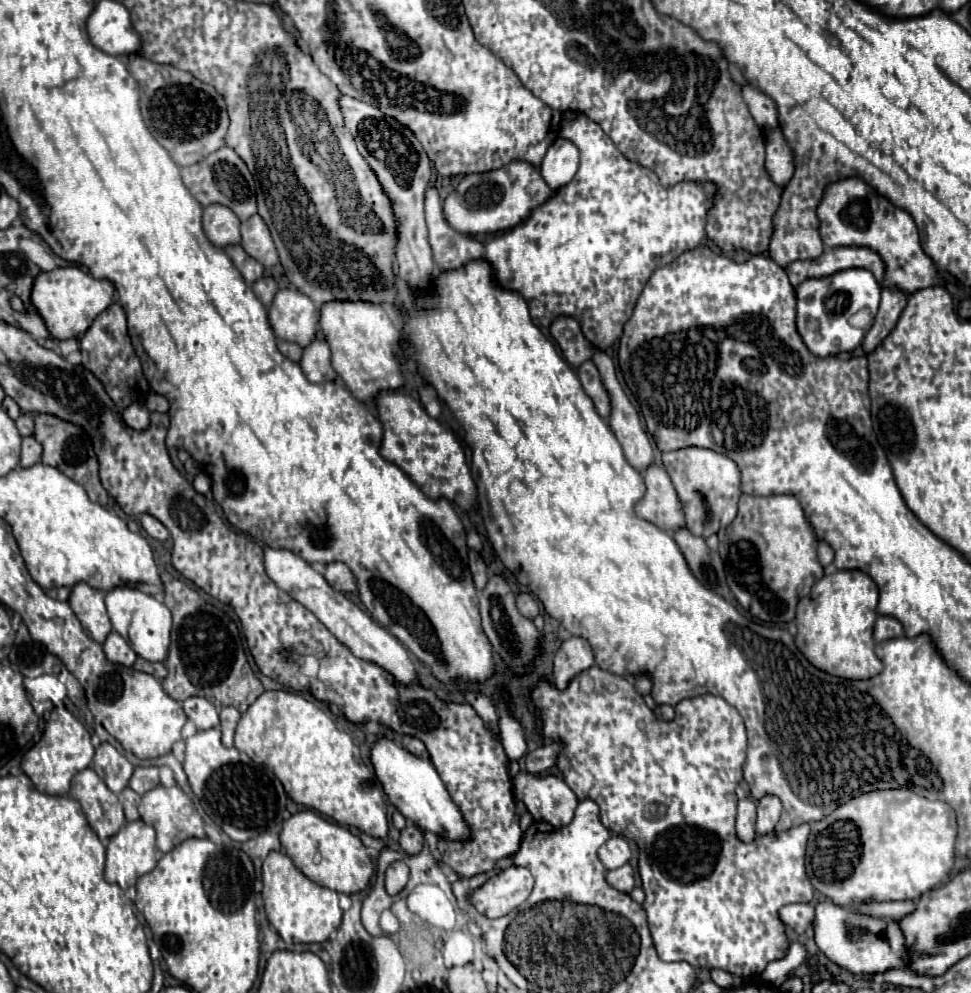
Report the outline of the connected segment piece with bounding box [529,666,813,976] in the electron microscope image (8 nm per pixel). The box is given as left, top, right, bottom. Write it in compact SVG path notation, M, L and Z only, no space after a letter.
M597 666L589 668L585 672L585 676L593 682L593 692L587 696L583 696L579 692L581 676L577 676L569 682L567 690L561 690L561 692L551 682L539 680L535 684L535 688L529 692L529 700L535 704L537 726L539 726L541 734L545 738L551 738L553 742L563 744L563 752L557 756L557 768L559 768L563 780L567 782L567 786L575 792L577 800L585 800L585 798L595 800L599 804L599 810L601 810L601 822L607 830L633 840L639 846L639 850L645 848L645 864L647 866L639 866L639 874L641 874L643 890L645 890L643 908L647 912L651 938L653 938L653 944L655 944L659 958L665 962L685 960L693 968L721 968L721 970L735 974L735 976L761 974L769 962L783 958L789 950L789 944L791 944L791 938L787 934L787 926L783 924L779 910L787 904L793 904L793 902L811 902L813 900L813 886L805 874L805 846L807 846L809 826L801 824L801 826L789 828L785 832L769 832L765 836L757 836L753 842L743 842L737 838L737 832L735 832L735 808L737 808L735 788L737 788L739 780L743 778L743 764L745 764L745 754L747 754L747 734L745 734L745 724L743 724L741 714L731 704L727 704L721 696L703 694L703 696L681 700L675 706L675 718L667 722L667 720L655 718L653 710L643 702L641 694L635 690L635 686L627 678L613 676L609 672L599 670Z

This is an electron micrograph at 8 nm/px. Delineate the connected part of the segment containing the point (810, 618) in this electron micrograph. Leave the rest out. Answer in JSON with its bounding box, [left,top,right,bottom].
[795,570,883,680]

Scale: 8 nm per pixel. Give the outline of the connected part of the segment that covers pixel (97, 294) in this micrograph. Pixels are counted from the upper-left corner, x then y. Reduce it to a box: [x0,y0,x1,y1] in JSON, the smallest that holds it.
[31,266,115,340]

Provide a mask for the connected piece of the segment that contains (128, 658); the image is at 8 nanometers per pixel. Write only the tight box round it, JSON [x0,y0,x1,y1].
[103,632,137,666]

